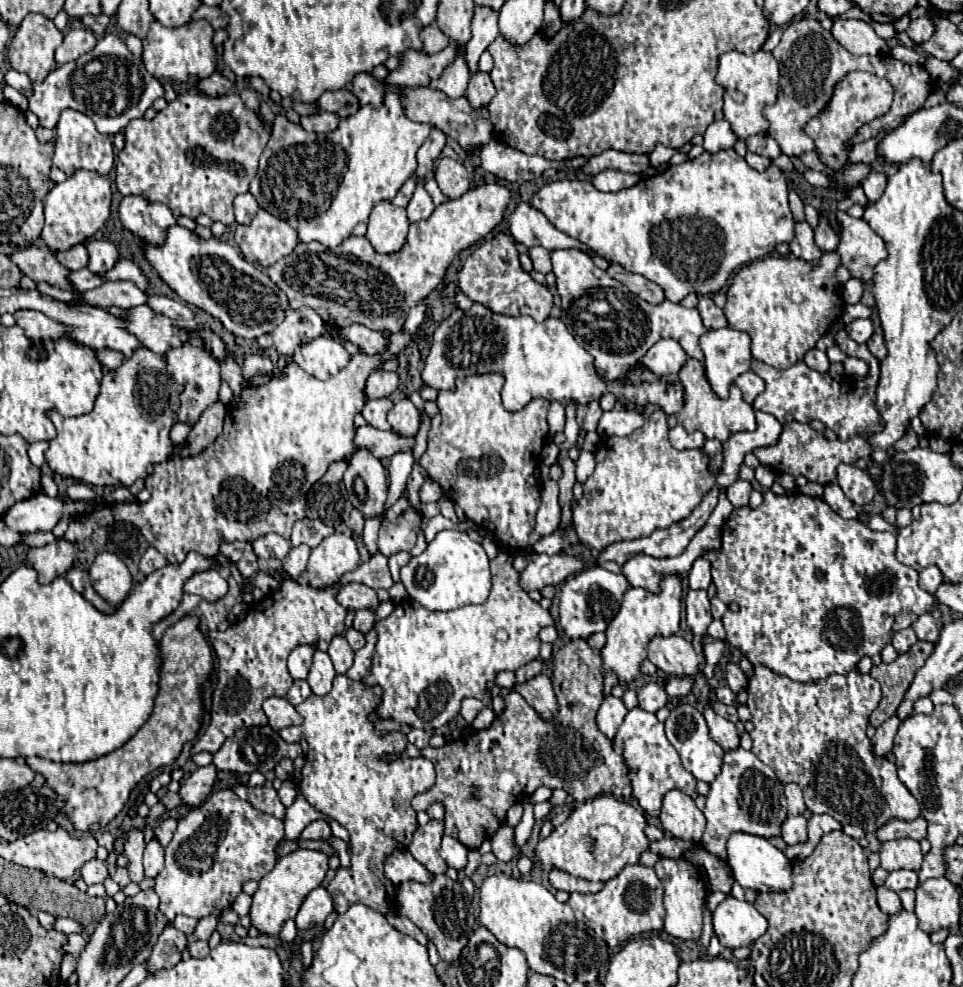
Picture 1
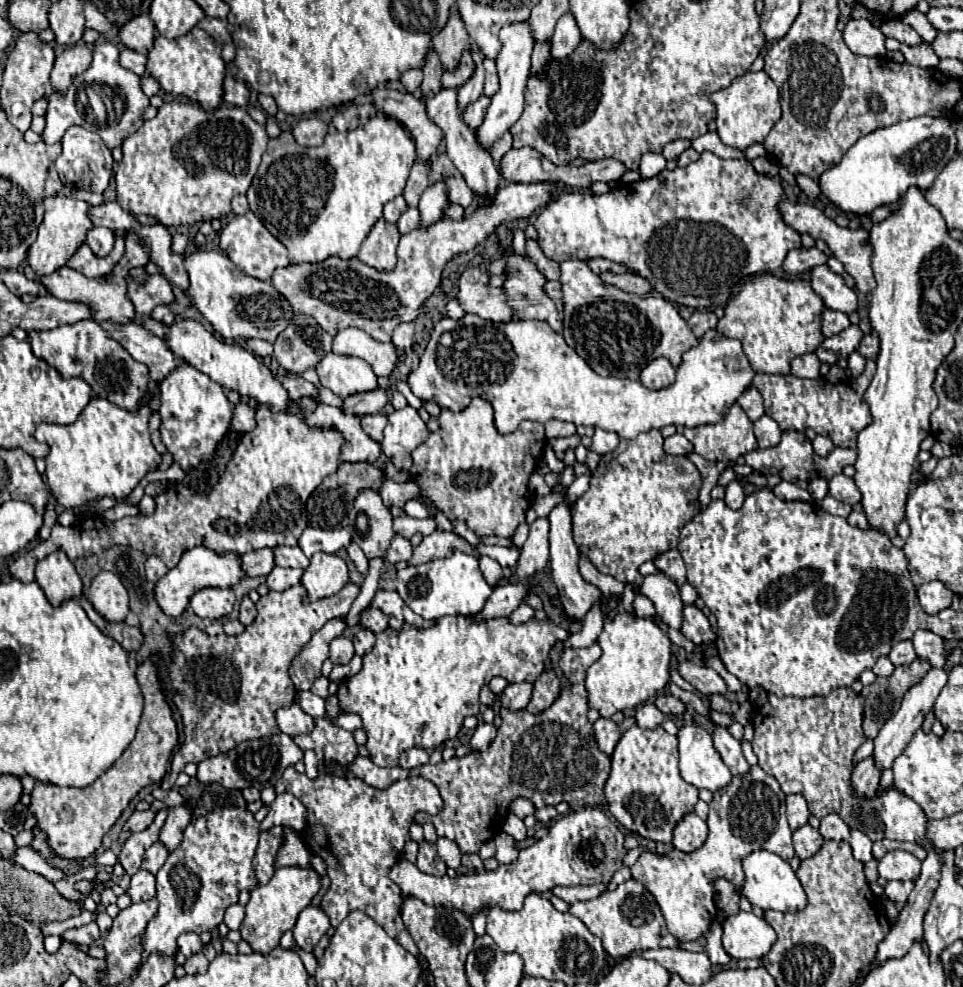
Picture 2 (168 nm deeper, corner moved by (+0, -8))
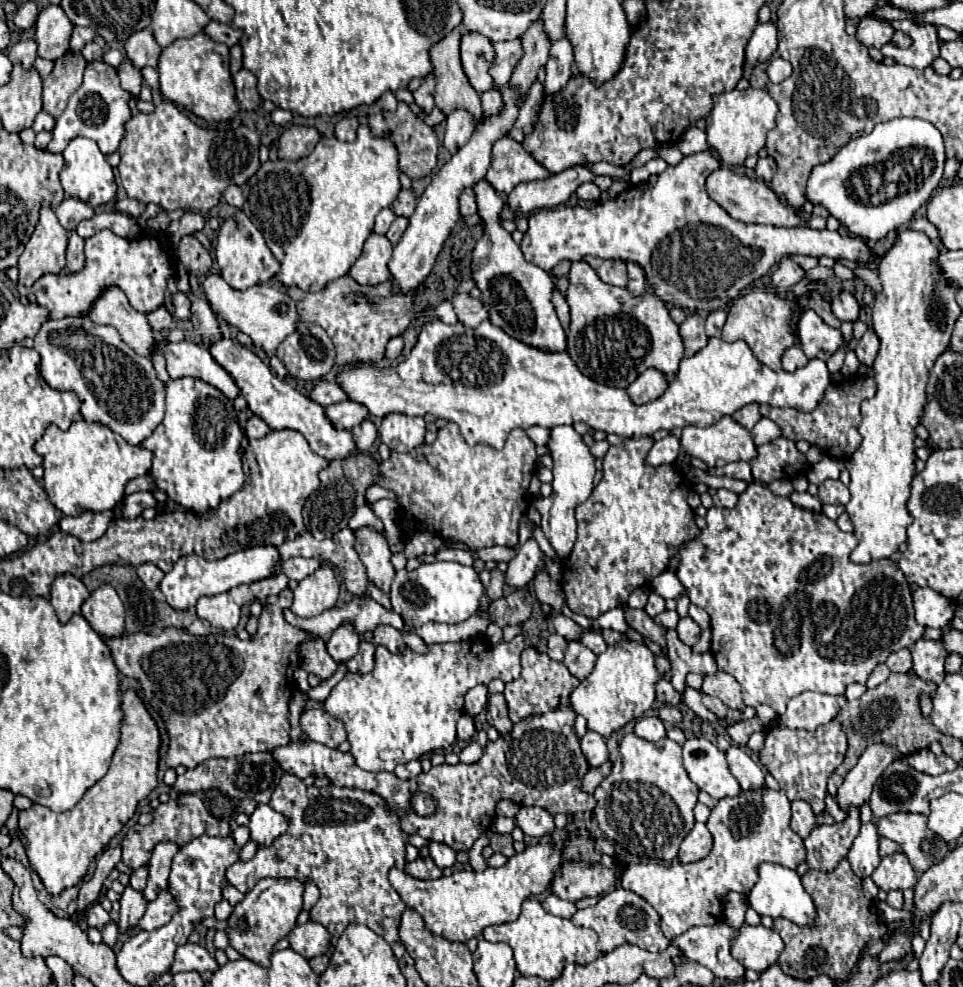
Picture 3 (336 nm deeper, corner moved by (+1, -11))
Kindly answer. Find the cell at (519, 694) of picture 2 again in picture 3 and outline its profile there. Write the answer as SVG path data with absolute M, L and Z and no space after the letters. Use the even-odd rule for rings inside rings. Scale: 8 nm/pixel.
M492 694L488 700L488 708L486 708L486 718L490 722L490 726L494 726L500 734L502 732L510 732L512 728L512 720L508 716L508 702L504 698L504 694Z

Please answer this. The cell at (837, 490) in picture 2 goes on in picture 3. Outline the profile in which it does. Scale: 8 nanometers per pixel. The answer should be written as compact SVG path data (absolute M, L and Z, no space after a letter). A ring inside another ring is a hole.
M826 480L818 486L818 498L822 504L848 504L850 490L840 480Z

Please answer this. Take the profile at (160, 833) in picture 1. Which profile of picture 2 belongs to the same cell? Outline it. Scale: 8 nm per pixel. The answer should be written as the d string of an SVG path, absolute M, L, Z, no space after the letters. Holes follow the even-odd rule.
M153 843L147 851L145 851L145 857L143 857L143 863L141 863L141 867L145 869L145 871L149 871L149 873L157 873L159 869L161 869L161 865L165 863L165 859L167 859L167 849L161 845L161 843Z

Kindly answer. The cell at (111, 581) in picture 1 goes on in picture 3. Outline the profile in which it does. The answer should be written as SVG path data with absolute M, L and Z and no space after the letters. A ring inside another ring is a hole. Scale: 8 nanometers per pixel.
M110 584L96 588L82 604L82 616L100 636L120 636L124 632L124 604Z

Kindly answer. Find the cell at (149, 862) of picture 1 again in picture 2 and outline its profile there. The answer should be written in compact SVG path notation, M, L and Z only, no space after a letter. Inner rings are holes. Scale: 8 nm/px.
M137 871L131 877L131 885L127 889L127 895L131 897L133 903L139 901L149 901L155 897L155 875L151 875L149 871Z

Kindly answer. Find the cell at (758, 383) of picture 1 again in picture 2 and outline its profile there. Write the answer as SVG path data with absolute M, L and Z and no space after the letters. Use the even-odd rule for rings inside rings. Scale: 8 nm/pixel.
M755 387L747 389L747 391L737 399L737 403L739 403L739 407L747 413L749 421L757 421L757 419L765 413L765 411L763 411L763 397L761 397L761 393L759 393Z

